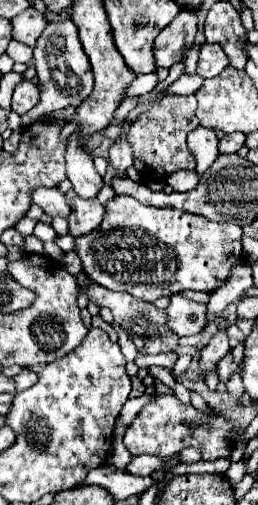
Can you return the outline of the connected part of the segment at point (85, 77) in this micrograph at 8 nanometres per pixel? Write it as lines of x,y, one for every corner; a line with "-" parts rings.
63,21
59,25
49,23
43,31
43,35
37,39
37,45
33,49
35,69
39,77
39,89
41,89
41,101
37,107
33,107
29,113
23,115
23,125
31,125
33,121
41,119
43,115
49,115
53,111
65,109
65,107
77,107
81,101
85,101
93,91
93,73
89,65
89,57
83,51
83,45
77,35
77,27
73,21

